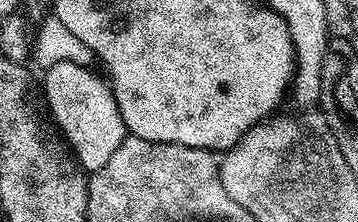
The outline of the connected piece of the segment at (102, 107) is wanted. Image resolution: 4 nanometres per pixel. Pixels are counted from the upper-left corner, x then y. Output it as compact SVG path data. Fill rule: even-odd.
M54 64L43 71L42 97L56 123L56 129L64 135L72 155L85 172L102 168L118 152L126 137L122 112L114 96L109 79L95 74L95 69L82 64Z

